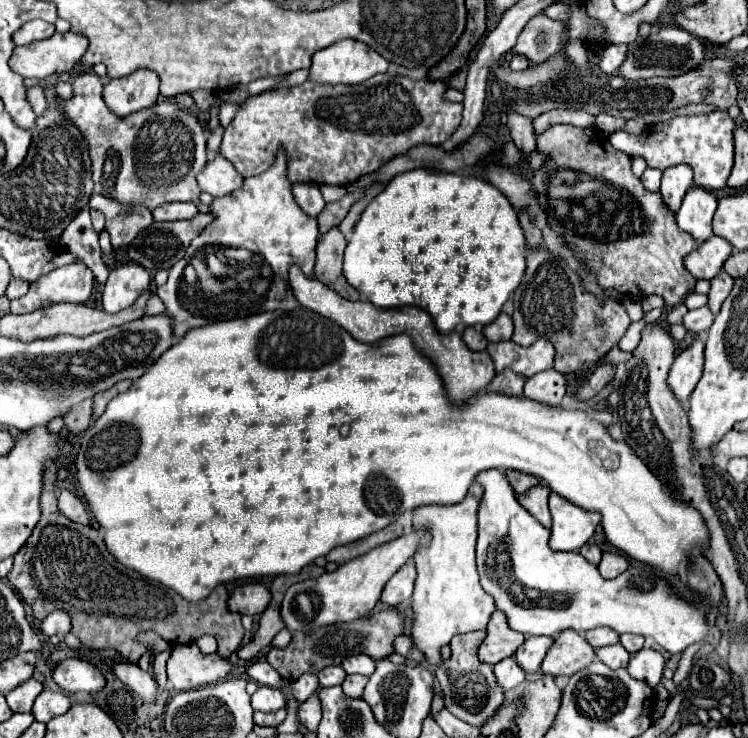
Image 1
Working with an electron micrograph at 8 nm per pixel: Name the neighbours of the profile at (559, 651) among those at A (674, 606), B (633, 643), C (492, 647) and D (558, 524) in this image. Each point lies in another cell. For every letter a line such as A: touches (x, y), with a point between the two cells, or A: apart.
A: touches (569, 628)
B: apart
C: apart
D: apart

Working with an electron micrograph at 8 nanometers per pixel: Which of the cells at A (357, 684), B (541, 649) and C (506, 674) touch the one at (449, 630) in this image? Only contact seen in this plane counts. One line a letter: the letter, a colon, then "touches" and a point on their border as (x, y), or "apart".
A: apart
B: apart
C: apart

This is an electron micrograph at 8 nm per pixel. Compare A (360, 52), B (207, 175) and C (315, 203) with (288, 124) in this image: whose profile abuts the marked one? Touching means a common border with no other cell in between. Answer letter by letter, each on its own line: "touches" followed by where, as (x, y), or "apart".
A: touches (345, 83)
B: touches (232, 165)
C: touches (306, 182)

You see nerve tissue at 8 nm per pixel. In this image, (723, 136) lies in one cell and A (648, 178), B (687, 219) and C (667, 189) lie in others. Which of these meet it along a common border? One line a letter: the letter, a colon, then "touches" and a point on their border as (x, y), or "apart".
A: touches (654, 168)
B: touches (704, 187)
C: touches (683, 163)

